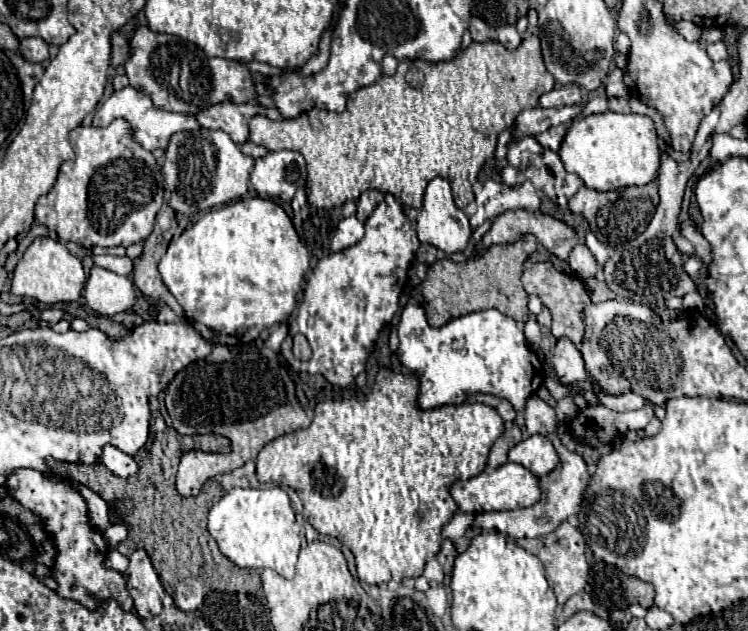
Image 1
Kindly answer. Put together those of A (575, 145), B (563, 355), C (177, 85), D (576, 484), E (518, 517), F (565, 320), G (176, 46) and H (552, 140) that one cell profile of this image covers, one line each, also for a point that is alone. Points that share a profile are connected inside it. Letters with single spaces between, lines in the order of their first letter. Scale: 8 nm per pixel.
A
B
C G
D E
F
H

